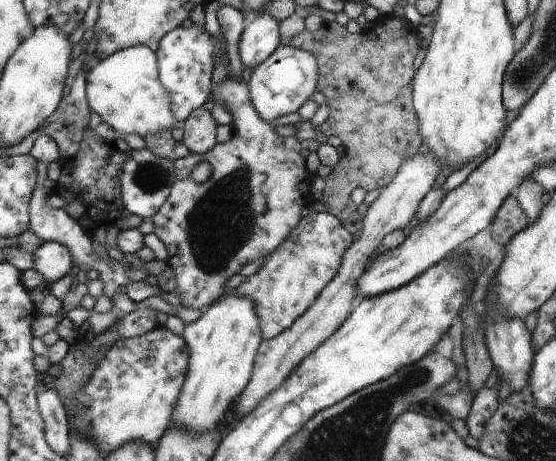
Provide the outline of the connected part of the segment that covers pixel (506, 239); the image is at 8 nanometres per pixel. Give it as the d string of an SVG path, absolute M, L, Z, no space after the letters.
M512 195L502 204L501 210L495 215L491 226L491 236L495 242L501 246L506 246L511 242L515 234L531 224L527 214L523 212L519 201Z

